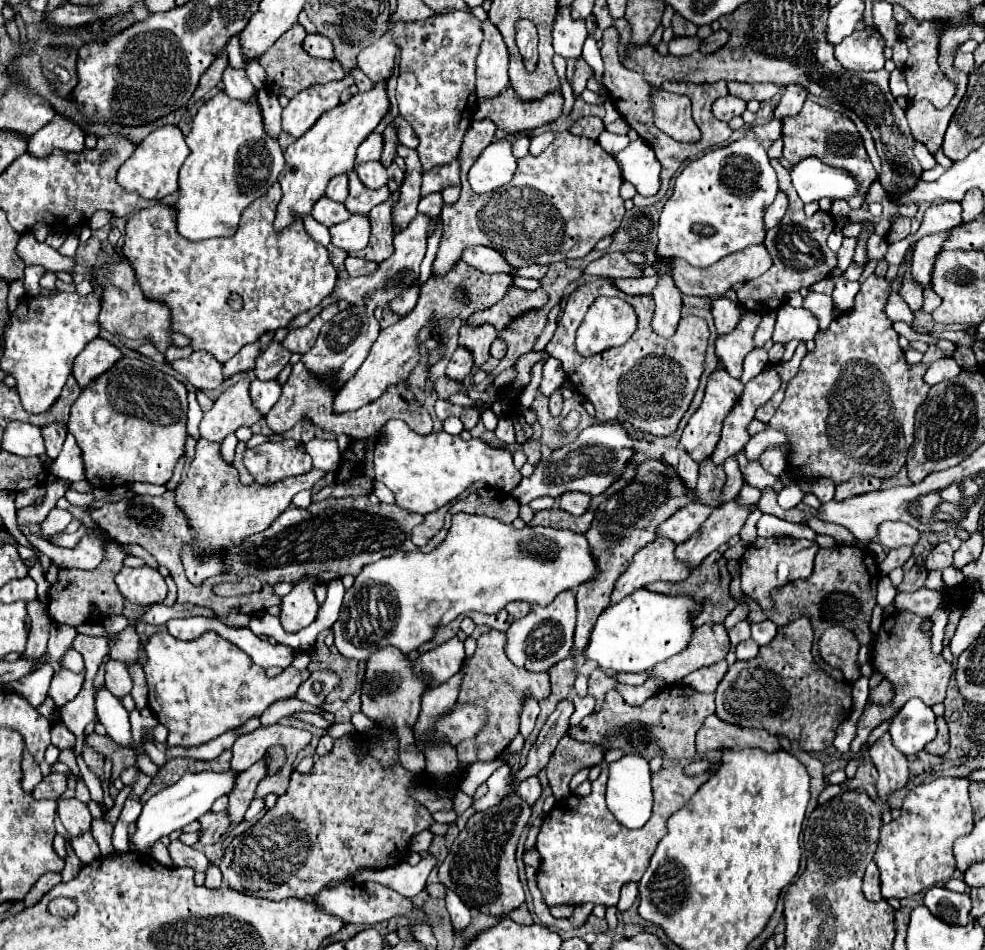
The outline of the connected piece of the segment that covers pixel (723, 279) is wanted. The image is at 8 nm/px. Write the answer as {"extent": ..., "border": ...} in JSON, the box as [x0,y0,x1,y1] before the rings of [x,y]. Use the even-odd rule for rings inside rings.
{"extent":[672,244,772,296],"border":[[[754,244],[748,246],[736,254],[730,254],[728,258],[722,258],[720,262],[708,266],[708,268],[694,268],[684,260],[674,260],[672,262],[672,278],[676,280],[676,286],[680,288],[682,294],[690,296],[722,296],[726,290],[730,290],[736,282],[748,282],[752,278],[762,276],[768,268],[772,266],[772,258],[766,250],[764,244]]]}

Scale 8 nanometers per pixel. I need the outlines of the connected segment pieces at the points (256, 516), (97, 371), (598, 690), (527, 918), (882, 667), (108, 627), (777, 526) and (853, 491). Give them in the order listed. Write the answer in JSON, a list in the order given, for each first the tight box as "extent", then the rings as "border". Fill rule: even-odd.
[{"extent":[176,440,326,586],"border":[[[200,440],[196,444],[196,456],[188,468],[188,474],[176,490],[176,506],[186,516],[192,530],[192,542],[180,550],[180,558],[186,570],[186,578],[194,586],[200,586],[210,576],[224,574],[228,570],[224,562],[228,548],[238,546],[252,534],[264,532],[290,506],[294,494],[300,490],[312,490],[314,482],[326,474],[324,470],[312,468],[308,474],[276,482],[276,486],[244,486],[238,480],[236,468],[226,464],[218,450],[220,444]]]},{"extent":[72,338,122,388],"border":[[[96,338],[96,342],[90,342],[82,354],[78,354],[74,362],[72,376],[76,378],[80,388],[86,388],[92,380],[96,380],[100,374],[110,370],[114,362],[122,358],[122,352],[112,346],[110,342]]]},{"extent":[588,670,616,710],"border":[[[592,670],[592,674],[588,676],[588,694],[596,698],[596,710],[600,710],[600,704],[604,700],[604,694],[612,688],[616,688],[616,678],[606,674],[604,670]]]},{"extent":[508,904,532,924],"border":[[[522,904],[516,912],[512,910],[512,914],[508,914],[516,924],[532,924],[532,916],[530,916],[530,912],[528,912],[528,908],[526,908],[526,904]]]},{"extent":[852,610,954,752],"border":[[[898,610],[884,618],[882,626],[874,634],[872,650],[870,650],[870,666],[874,672],[878,672],[884,680],[888,680],[894,688],[894,698],[890,704],[876,704],[866,700],[864,712],[858,718],[856,724],[856,738],[852,740],[852,752],[860,752],[864,740],[868,734],[882,722],[890,720],[894,712],[898,712],[910,698],[920,698],[926,706],[934,706],[938,702],[944,702],[946,698],[946,686],[950,682],[950,676],[954,672],[952,662],[946,662],[940,654],[934,654],[930,650],[930,632],[922,630],[922,624],[930,620],[924,616],[918,616],[914,612]]]},{"extent":[102,616,128,636],"border":[[[108,616],[108,618],[102,622],[102,626],[104,626],[106,634],[110,636],[110,634],[122,632],[122,630],[128,626],[128,620],[126,620],[124,616]]]},{"extent":[758,514,816,541],"border":[[[762,514],[762,518],[758,520],[758,536],[794,536],[815,541],[816,532],[804,524],[792,524],[772,514]]]},{"extent":[836,476,882,502],"border":[[[864,476],[864,478],[852,478],[852,482],[846,482],[844,486],[836,486],[836,502],[842,502],[846,498],[852,496],[860,496],[860,494],[868,494],[868,492],[876,492],[880,490],[882,480],[872,478],[872,476]]]}]

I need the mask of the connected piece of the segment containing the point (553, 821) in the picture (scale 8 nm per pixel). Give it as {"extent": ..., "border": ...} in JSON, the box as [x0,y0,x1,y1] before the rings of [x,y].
{"extent":[536,762,712,908],"border":[[[606,762],[600,776],[592,782],[592,792],[588,796],[566,796],[558,800],[546,814],[536,840],[536,850],[542,860],[536,878],[548,908],[560,904],[580,906],[586,902],[592,902],[594,906],[616,906],[622,884],[638,882],[646,872],[648,862],[664,836],[664,826],[670,814],[680,810],[690,800],[690,796],[710,778],[710,774],[712,768],[704,774],[688,776],[682,766],[662,766],[658,772],[652,772],[652,788],[656,796],[654,810],[652,818],[640,830],[624,828],[610,814],[604,800],[608,778]]]}

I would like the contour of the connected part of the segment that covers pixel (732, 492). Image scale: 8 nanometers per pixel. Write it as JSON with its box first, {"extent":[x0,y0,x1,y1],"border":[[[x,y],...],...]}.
{"extent":[722,455,745,503],"border":[[[735,455],[730,456],[724,463],[726,473],[726,483],[722,491],[723,503],[736,498],[743,485],[745,484]]]}

